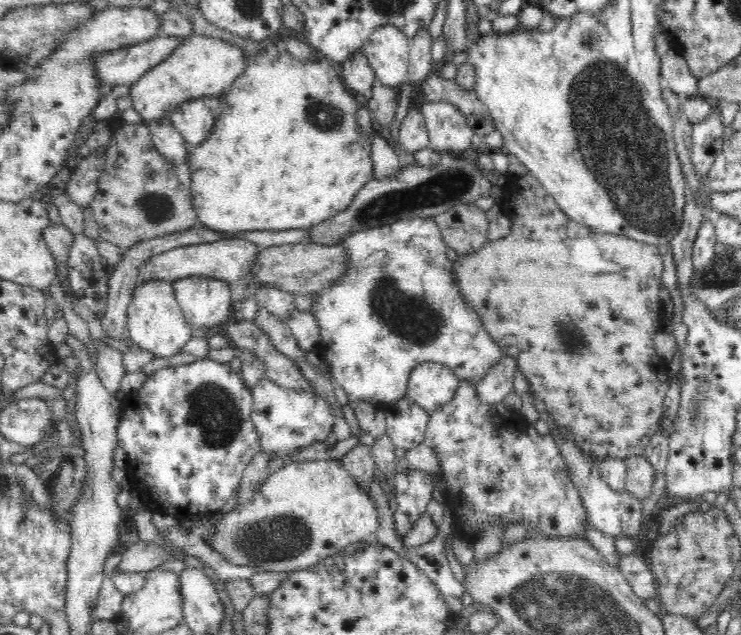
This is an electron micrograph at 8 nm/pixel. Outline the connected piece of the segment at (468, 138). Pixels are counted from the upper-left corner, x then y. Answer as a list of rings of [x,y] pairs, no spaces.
[[[426,102],[420,107],[429,134],[429,149],[440,155],[478,151],[477,137],[466,117],[449,102]]]

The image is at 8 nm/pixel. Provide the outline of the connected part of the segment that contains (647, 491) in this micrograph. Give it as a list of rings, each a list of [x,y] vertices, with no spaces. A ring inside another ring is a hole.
[[[643,455],[632,456],[625,460],[625,464],[627,477],[624,490],[640,501],[646,500],[652,494],[652,485],[658,474],[655,465],[650,465]]]

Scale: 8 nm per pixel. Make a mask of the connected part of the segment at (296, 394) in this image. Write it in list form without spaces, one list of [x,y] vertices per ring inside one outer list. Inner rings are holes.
[[[264,378],[259,380],[251,390],[253,412],[251,420],[260,436],[260,450],[275,456],[292,456],[298,449],[309,447],[312,443],[323,442],[330,436],[334,416],[329,403],[313,390],[290,391]]]

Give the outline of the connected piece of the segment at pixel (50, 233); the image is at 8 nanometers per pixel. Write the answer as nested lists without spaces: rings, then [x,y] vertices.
[[[63,223],[51,224],[44,228],[42,237],[56,261],[57,277],[64,281],[65,286],[70,286],[68,280],[68,254],[72,246],[74,235],[67,230]]]

